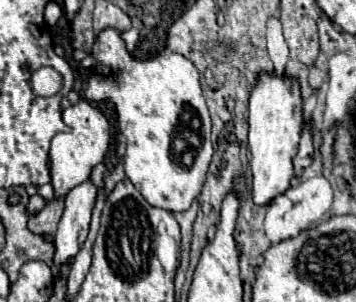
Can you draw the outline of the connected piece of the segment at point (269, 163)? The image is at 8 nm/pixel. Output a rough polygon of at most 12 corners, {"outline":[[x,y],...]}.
{"outline":[[261,72],[249,96],[253,202],[291,184],[299,80]]}

